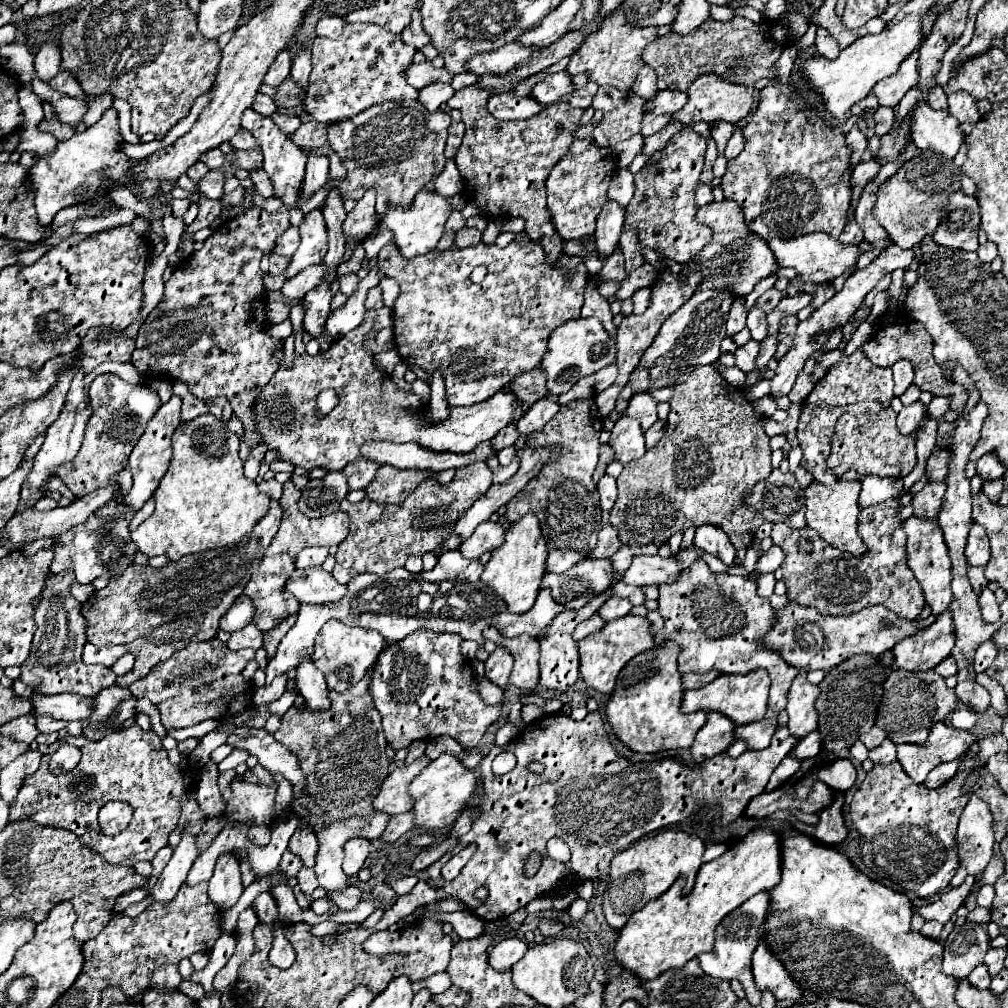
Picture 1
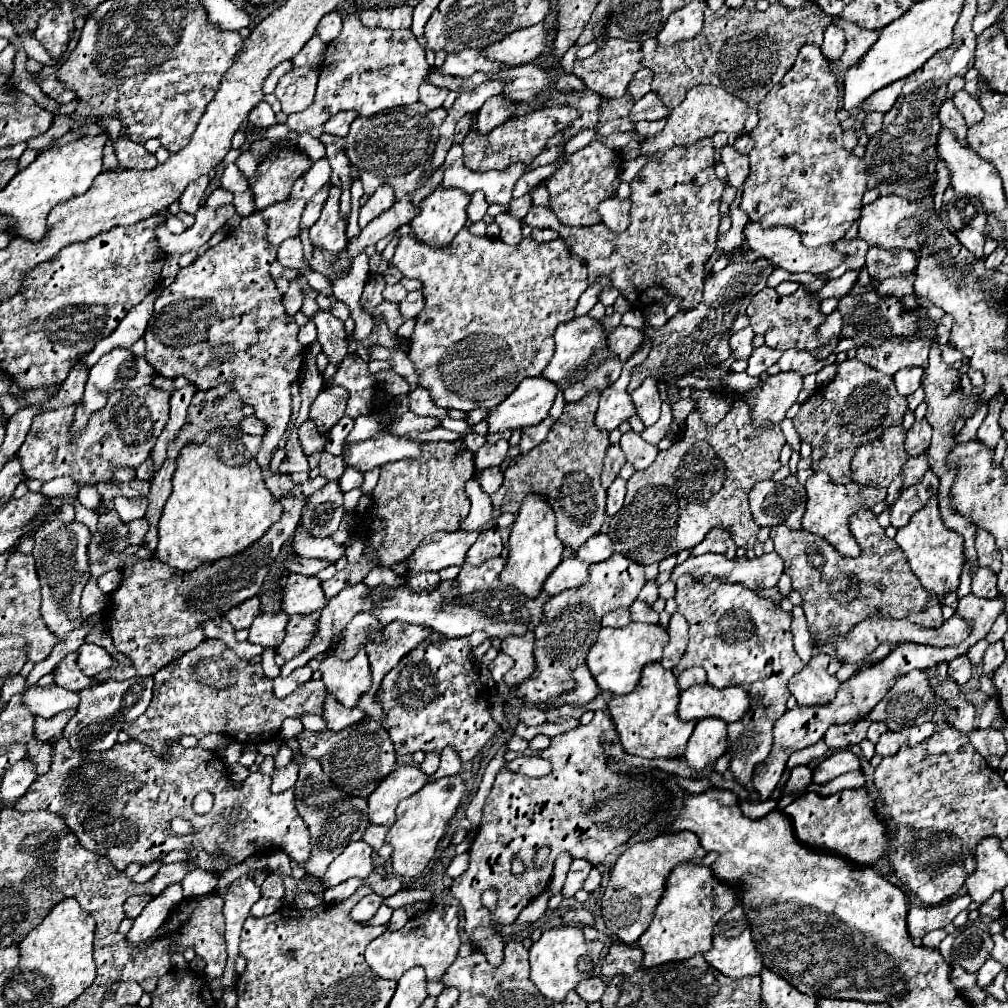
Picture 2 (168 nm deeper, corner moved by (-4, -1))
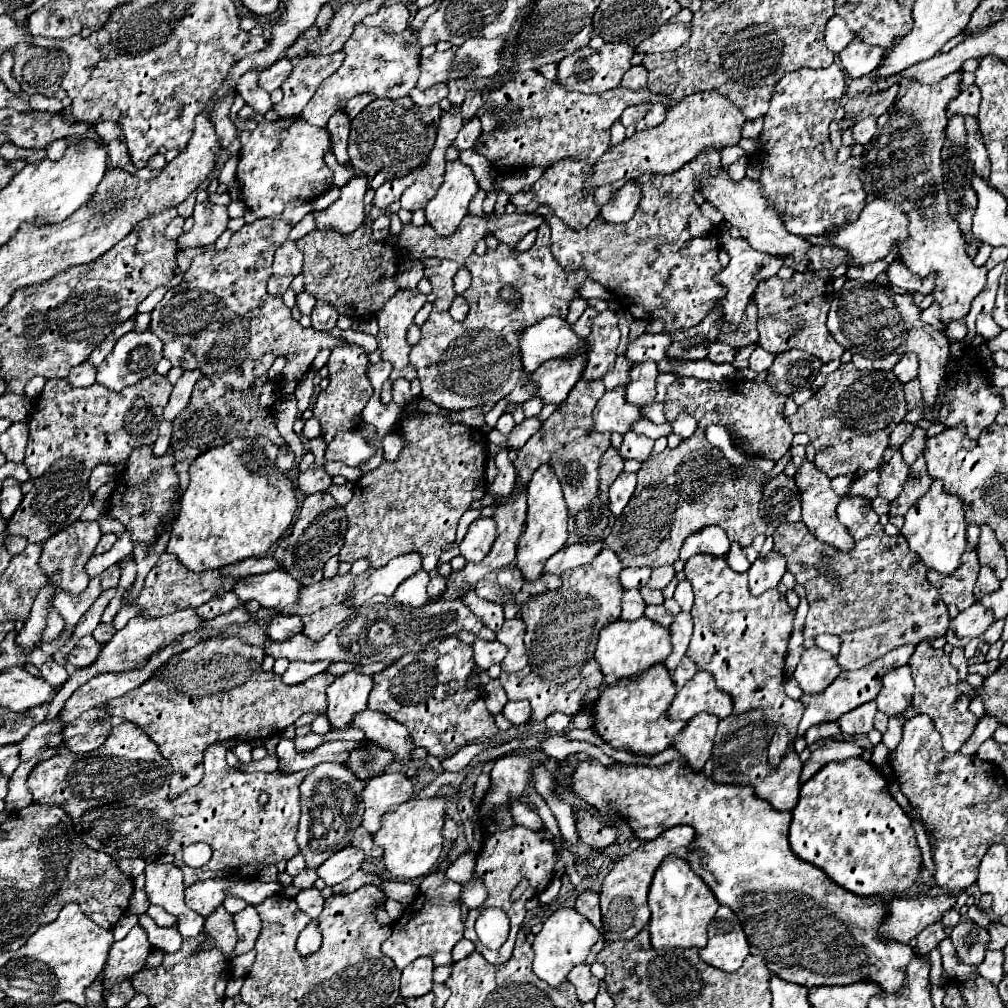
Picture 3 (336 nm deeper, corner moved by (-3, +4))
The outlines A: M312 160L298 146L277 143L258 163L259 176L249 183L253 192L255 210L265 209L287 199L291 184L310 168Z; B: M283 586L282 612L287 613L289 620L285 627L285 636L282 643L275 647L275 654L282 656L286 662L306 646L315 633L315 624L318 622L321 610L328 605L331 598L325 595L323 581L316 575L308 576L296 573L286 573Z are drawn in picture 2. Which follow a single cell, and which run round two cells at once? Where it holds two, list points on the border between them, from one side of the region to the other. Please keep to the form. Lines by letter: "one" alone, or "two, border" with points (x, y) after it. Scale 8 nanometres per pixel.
A: one
B: two, border (320, 611), (316, 610), (303, 614), (297, 613), (289, 616)

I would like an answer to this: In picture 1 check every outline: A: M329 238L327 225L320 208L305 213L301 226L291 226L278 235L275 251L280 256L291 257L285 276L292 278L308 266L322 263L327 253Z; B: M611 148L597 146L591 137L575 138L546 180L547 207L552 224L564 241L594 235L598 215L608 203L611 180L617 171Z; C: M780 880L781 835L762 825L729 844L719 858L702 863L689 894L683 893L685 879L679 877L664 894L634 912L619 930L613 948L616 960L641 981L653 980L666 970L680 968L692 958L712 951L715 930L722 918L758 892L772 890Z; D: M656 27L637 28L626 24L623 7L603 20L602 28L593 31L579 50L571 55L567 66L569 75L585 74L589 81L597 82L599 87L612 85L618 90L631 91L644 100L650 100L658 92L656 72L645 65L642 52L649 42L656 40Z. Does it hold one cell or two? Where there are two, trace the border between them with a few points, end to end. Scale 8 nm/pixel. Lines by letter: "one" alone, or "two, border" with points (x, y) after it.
A: two, border (299, 228), (300, 241), (292, 256)
B: one
C: one
D: two, border (645, 65), (639, 70), (631, 85), (631, 90)

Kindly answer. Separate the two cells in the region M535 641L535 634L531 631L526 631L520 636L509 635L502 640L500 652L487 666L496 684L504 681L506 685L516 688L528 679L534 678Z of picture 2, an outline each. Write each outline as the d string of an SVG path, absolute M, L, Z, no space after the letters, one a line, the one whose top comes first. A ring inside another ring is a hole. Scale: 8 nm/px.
M526 631L520 636L509 635L502 640L502 653L515 662L514 667L503 677L506 685L516 688L528 679L534 678L536 673L535 641L535 634L531 631Z
M500 650L497 657L491 661L487 668L490 669L491 676L497 684L503 681L504 675L510 672L514 664L515 662Z

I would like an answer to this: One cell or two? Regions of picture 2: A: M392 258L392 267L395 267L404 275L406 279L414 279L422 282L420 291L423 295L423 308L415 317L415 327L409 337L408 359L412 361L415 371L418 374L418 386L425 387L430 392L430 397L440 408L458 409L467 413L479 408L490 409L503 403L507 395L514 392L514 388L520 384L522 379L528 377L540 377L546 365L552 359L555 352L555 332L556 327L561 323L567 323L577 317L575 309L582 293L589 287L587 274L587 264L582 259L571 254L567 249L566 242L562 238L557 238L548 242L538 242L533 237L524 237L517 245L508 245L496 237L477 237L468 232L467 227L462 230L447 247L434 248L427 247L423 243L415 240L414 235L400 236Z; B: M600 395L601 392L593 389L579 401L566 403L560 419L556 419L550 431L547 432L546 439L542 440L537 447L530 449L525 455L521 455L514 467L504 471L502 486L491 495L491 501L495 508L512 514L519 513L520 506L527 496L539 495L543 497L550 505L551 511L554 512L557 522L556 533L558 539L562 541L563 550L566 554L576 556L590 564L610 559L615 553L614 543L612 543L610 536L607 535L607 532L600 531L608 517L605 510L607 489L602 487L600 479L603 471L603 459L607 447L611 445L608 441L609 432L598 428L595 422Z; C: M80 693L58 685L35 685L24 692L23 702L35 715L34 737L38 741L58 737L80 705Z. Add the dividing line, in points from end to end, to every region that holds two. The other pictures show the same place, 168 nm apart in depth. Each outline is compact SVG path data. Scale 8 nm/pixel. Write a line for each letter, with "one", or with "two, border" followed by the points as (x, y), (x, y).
A: one
B: two, border (601, 532), (588, 538), (572, 554)
C: two, border (74, 710), (70, 709), (67, 712), (55, 714), (50, 718), (35, 718)

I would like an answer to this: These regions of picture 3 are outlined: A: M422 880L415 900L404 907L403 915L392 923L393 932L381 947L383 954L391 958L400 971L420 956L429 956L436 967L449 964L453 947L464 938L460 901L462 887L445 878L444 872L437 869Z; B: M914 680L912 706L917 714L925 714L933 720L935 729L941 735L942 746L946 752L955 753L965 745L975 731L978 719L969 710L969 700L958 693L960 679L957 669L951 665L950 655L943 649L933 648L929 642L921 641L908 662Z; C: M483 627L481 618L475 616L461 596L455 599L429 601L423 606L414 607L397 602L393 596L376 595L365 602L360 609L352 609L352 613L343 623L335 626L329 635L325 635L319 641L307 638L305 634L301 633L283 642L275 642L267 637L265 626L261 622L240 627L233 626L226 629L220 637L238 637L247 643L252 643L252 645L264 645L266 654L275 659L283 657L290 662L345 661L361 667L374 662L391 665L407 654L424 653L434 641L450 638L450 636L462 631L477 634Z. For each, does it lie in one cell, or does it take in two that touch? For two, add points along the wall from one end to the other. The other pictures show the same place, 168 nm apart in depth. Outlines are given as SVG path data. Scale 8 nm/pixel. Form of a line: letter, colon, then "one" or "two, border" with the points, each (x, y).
A: one
B: one
C: one

